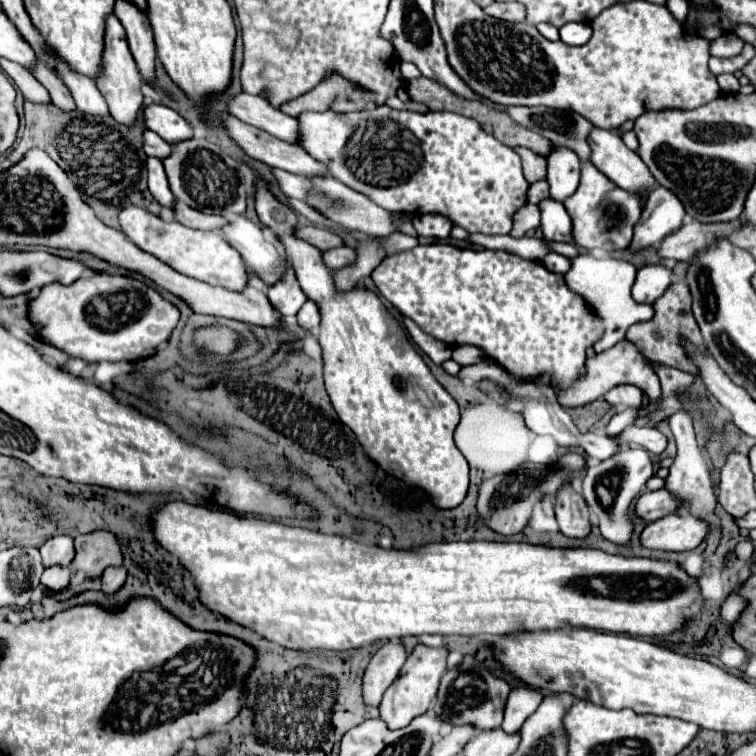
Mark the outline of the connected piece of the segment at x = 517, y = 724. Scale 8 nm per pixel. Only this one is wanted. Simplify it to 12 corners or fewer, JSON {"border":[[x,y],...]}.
{"border":[[527,686],[511,690],[501,728],[517,734],[543,696]]}

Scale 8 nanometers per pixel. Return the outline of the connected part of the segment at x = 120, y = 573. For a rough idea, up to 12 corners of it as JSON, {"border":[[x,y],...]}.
{"border":[[109,568],[101,576],[101,590],[115,594],[127,576],[125,568]]}

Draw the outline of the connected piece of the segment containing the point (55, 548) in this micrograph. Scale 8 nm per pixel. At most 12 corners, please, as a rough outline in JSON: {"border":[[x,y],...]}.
{"border":[[55,536],[39,548],[45,568],[69,566],[73,538]]}

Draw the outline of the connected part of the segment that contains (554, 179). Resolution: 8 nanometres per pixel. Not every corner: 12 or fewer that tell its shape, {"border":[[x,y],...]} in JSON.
{"border":[[567,148],[547,154],[553,200],[563,202],[579,186],[579,156]]}

